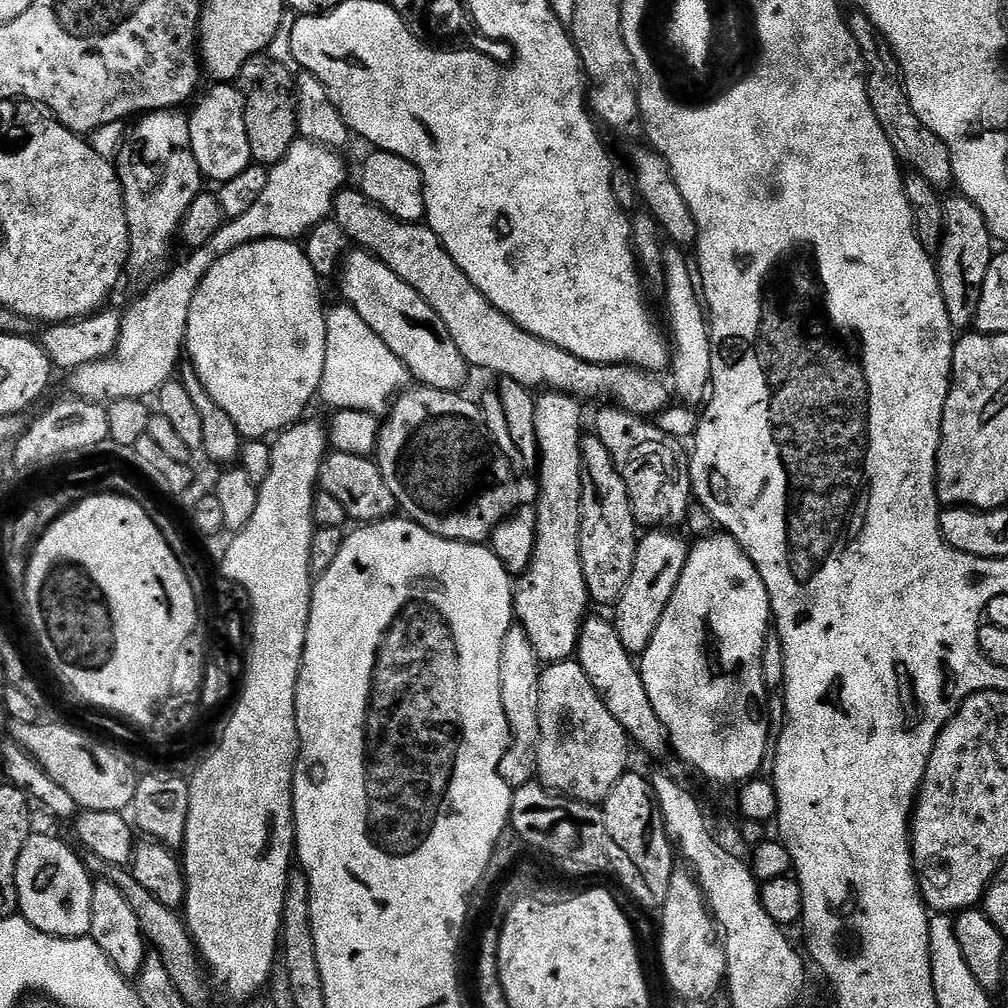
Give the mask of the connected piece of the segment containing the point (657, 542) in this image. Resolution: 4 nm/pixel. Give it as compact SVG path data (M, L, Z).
M652 530L644 534L648 536L639 537L630 582L626 582L626 590L614 605L616 633L624 649L633 654L643 654L650 646L650 638L654 638L654 630L676 589L688 557L689 541L668 531L672 530Z

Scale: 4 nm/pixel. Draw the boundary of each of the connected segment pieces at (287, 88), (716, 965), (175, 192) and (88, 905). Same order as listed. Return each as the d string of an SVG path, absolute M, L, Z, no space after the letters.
M263 55L256 56L236 76L234 84L240 91L243 100L246 135L249 139L252 160L260 166L271 166L278 163L290 150L298 138L296 127L296 102L290 76L280 72L280 68Z
M673 871L670 890L666 894L664 903L658 909L660 915L660 968L664 971L664 980L672 987L676 996L689 1000L692 1004L704 1004L716 995L721 995L726 984L728 967L724 957L724 945L718 939L718 929L708 911L706 897L700 890L699 884L687 871Z
M180 110L141 115L125 135L114 157L114 169L124 199L128 223L129 273L159 273L168 260L168 243L177 235L180 221L202 191L202 175L191 150L189 117Z
M34 834L26 842L16 867L19 915L51 936L87 937L92 921L93 883L93 877L79 855L76 857L62 841L52 836Z

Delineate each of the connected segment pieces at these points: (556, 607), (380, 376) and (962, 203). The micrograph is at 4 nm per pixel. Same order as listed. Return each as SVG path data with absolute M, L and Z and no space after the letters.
M551 390L541 391L536 396L534 406L538 473L540 472L540 497L534 502L536 541L530 566L520 573L514 584L514 620L530 640L536 659L545 665L573 659L576 643L580 640L580 626L586 619L589 611L587 608L590 608L580 558L580 408L581 403L576 397Z
M339 306L327 313L326 319L326 366L322 370L322 382L318 393L319 399L325 400L332 410L358 410L380 414L389 407L390 401L409 383L410 377L402 361L351 306Z
M953 194L949 200L947 197L942 205L944 234L940 237L938 253L942 302L946 304L946 314L953 329L968 330L973 327L976 318L976 300L980 296L980 287L994 255L992 249L994 237L989 232L978 206L974 206L974 202L970 202L965 196Z

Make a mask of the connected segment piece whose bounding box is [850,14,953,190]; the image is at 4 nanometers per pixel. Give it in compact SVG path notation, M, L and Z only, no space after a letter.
M856 14L854 18L851 17L850 24L852 39L859 55L861 57L864 55L868 59L869 66L872 67L872 73L869 71L866 76L872 113L874 118L878 118L897 160L905 169L920 174L926 182L932 184L937 190L944 190L947 184L953 183L952 163L946 146L912 112L912 107L908 104L908 96L904 93L901 81L893 73L892 77L888 73L887 66L876 57L877 37L874 35L872 25L867 23L863 15L860 14Z

